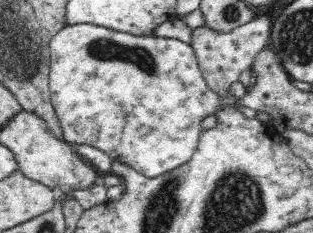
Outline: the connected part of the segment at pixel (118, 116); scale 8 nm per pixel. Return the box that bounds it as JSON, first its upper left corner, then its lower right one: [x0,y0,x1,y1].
[48,25,248,178]

